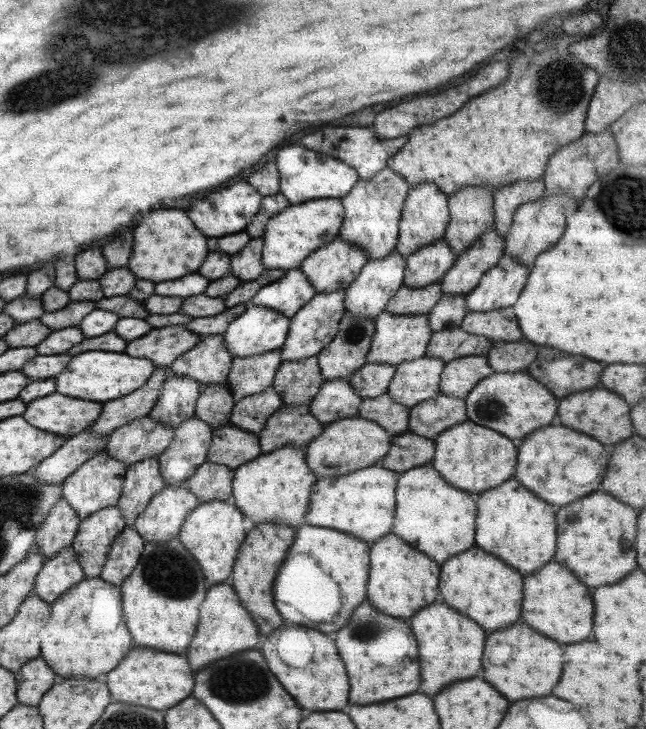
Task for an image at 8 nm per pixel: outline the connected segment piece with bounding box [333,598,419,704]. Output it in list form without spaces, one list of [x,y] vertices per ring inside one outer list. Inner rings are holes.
[[[367,599],[363,600],[349,617],[349,621],[337,630],[335,634],[335,646],[337,646],[337,652],[345,664],[345,670],[347,670],[347,678],[349,678],[349,704],[373,704],[373,702],[383,702],[383,700],[391,700],[391,698],[399,698],[399,696],[405,696],[405,694],[413,694],[417,688],[419,688],[419,664],[417,664],[417,646],[413,642],[413,636],[411,636],[411,629],[407,626],[407,622],[403,619],[393,618],[387,614],[383,614]],[[369,614],[371,616],[371,624],[373,624],[373,632],[375,636],[389,630],[389,628],[399,628],[407,634],[407,654],[403,656],[403,660],[399,660],[395,666],[391,666],[391,670],[379,666],[379,664],[373,664],[369,662],[367,654],[365,654],[365,642],[369,638]]]

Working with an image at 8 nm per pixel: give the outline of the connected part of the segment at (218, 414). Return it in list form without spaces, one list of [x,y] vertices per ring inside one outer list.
[[[227,385],[202,386],[197,397],[194,417],[209,425],[211,430],[226,425],[230,420],[230,413],[234,401]]]

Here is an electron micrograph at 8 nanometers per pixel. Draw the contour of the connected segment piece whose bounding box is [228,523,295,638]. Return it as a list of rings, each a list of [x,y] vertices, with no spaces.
[[[255,525],[246,533],[233,563],[228,583],[233,587],[233,592],[237,593],[241,605],[253,617],[253,624],[257,625],[261,638],[267,637],[273,630],[278,630],[285,622],[273,604],[272,586],[286,551],[293,544],[294,534],[295,530],[289,525]]]

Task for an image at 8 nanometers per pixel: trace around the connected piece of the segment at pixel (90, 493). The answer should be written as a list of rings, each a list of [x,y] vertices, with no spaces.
[[[105,451],[93,455],[93,458],[85,461],[65,480],[62,480],[61,497],[69,503],[80,521],[85,520],[97,510],[115,506],[119,500],[126,471],[125,464],[109,457]]]

